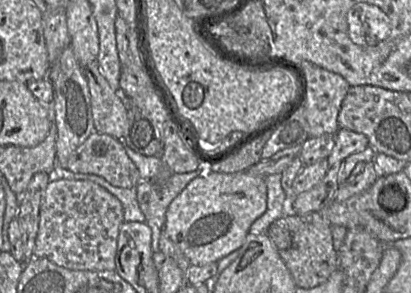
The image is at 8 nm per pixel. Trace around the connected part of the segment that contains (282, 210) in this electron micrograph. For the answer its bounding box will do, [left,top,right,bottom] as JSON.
[250,174,294,234]

